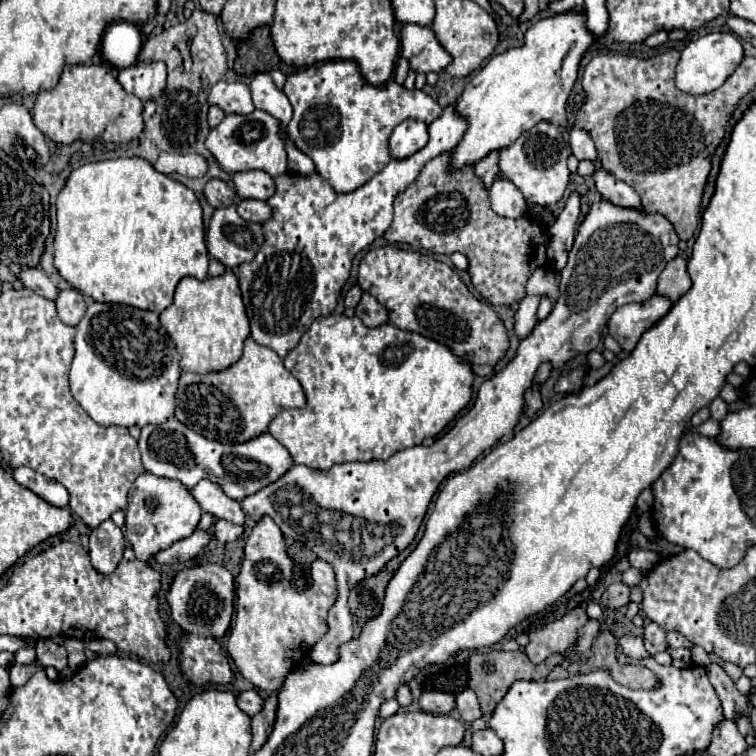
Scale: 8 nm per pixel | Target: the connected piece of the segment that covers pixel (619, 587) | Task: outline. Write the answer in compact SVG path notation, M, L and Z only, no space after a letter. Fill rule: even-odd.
M612 583L602 593L602 605L606 609L620 609L628 605L628 601L630 601L630 587L626 587L624 583Z

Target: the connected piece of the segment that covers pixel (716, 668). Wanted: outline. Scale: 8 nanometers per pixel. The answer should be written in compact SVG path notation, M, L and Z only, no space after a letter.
M710 663L710 665L706 665L706 673L708 673L710 683L714 685L718 697L720 697L724 715L732 717L732 719L736 719L738 715L748 715L750 697L748 695L744 697L738 693L738 689L734 687L734 681L726 675L726 671L720 665Z

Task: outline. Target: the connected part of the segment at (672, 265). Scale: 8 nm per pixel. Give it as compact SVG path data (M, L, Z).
M678 255L660 273L658 295L668 297L670 301L678 301L690 287L692 287L692 281L686 273L686 259L682 255Z

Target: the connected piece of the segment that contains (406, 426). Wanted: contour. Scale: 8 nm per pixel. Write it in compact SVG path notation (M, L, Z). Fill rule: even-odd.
M326 315L326 317L318 317L310 329L302 335L302 339L298 341L298 345L284 357L284 367L300 381L300 385L304 387L304 393L308 397L308 405L304 409L284 409L280 411L270 427L268 433L272 437L276 437L292 455L294 463L304 463L308 467L316 467L316 469L330 469L332 465L338 463L348 463L348 461L372 461L372 459L388 459L392 457L396 451L402 451L406 447L412 445L420 445L422 439L426 437L436 437L472 399L472 383L474 383L474 373L472 367L466 359L458 357L456 353L450 351L450 347L428 339L420 333L412 333L412 331L402 331L396 329L394 325L386 323L386 325L378 325L378 327L366 327L358 317L346 317L346 315Z

